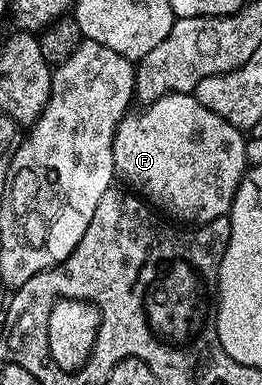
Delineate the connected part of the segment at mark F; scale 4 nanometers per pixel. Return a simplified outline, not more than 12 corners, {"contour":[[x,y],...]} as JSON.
{"contour":[[193,93],[114,133],[114,172],[182,224],[225,218],[243,131]]}

